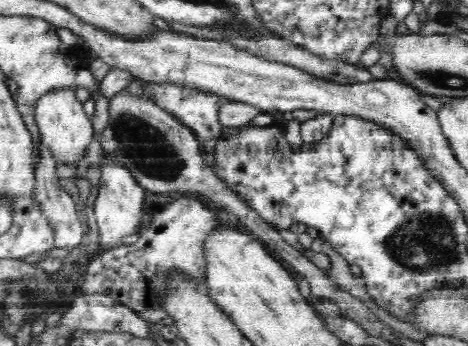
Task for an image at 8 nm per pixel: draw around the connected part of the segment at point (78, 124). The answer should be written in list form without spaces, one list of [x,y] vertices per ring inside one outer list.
[[[68,89],[52,90],[39,97],[35,103],[35,122],[39,127],[41,141],[48,146],[54,160],[58,159],[61,163],[76,163],[78,159],[82,159],[84,149],[94,135],[92,121],[87,116],[83,103],[74,93],[74,90]]]

